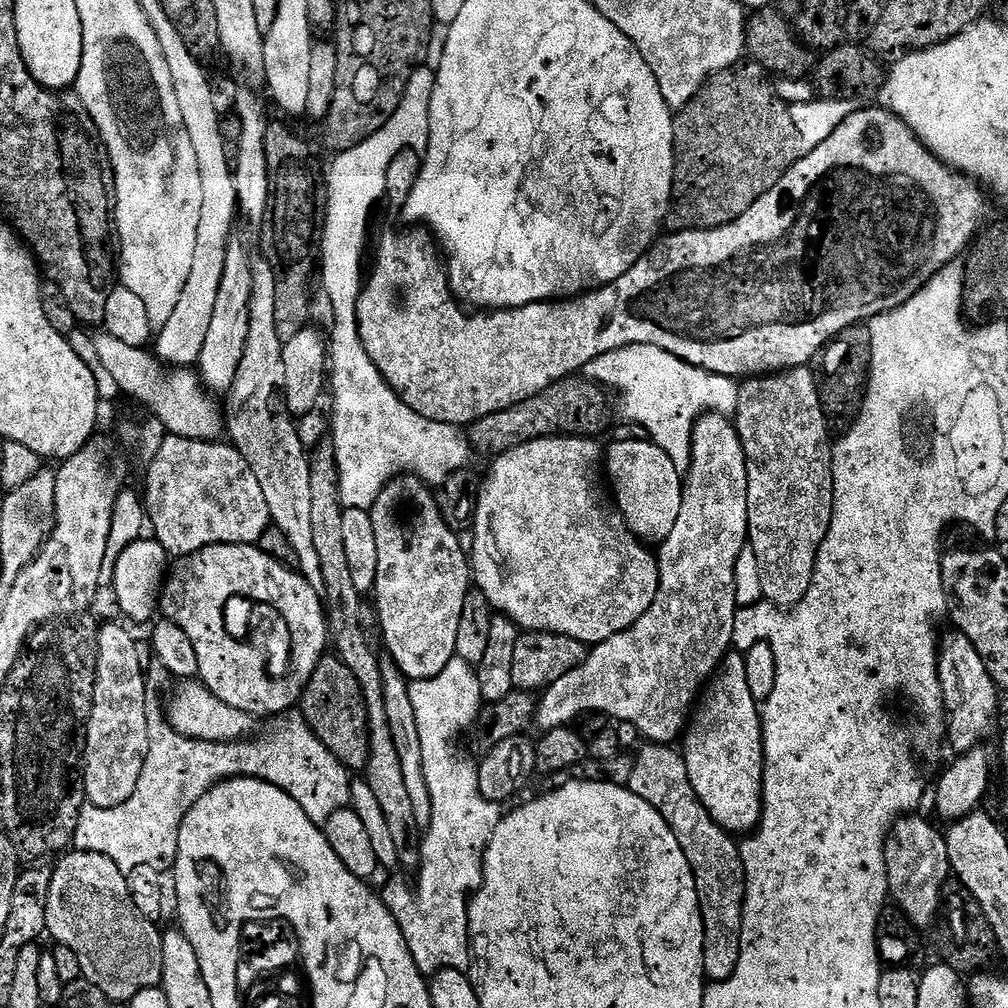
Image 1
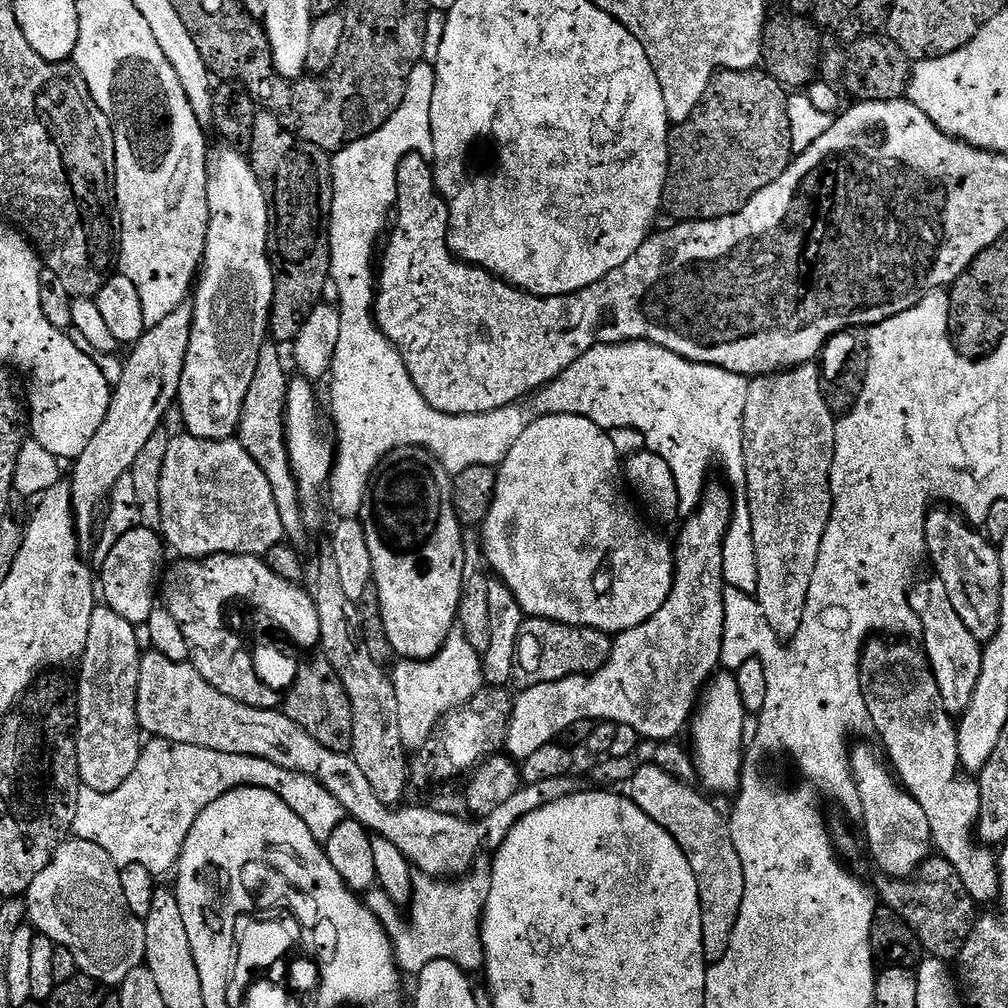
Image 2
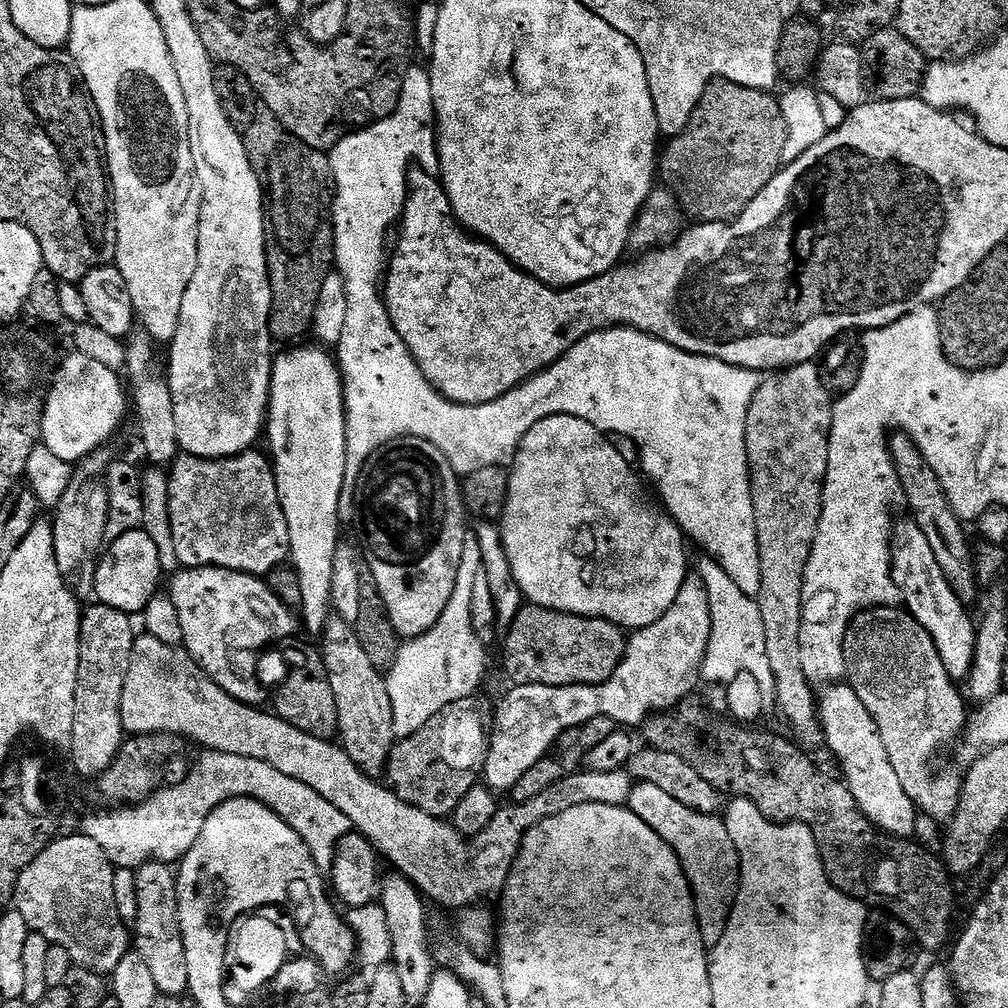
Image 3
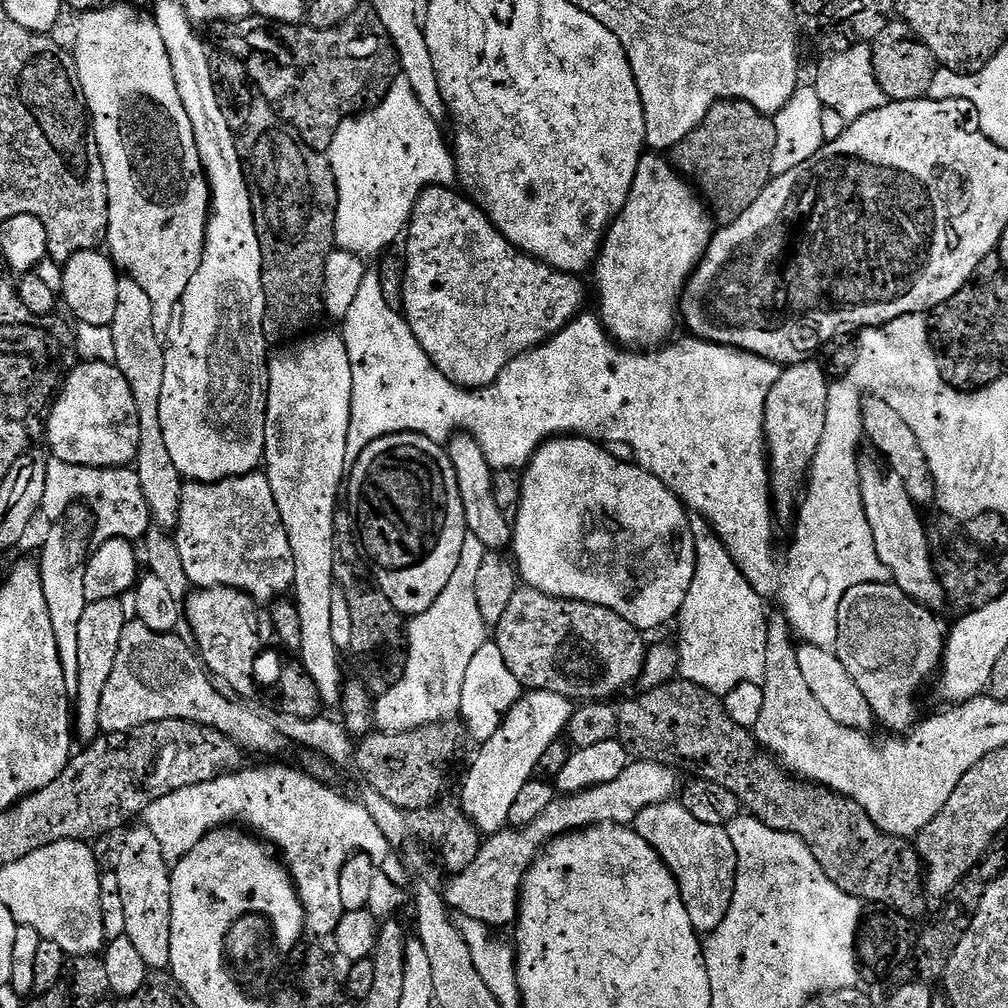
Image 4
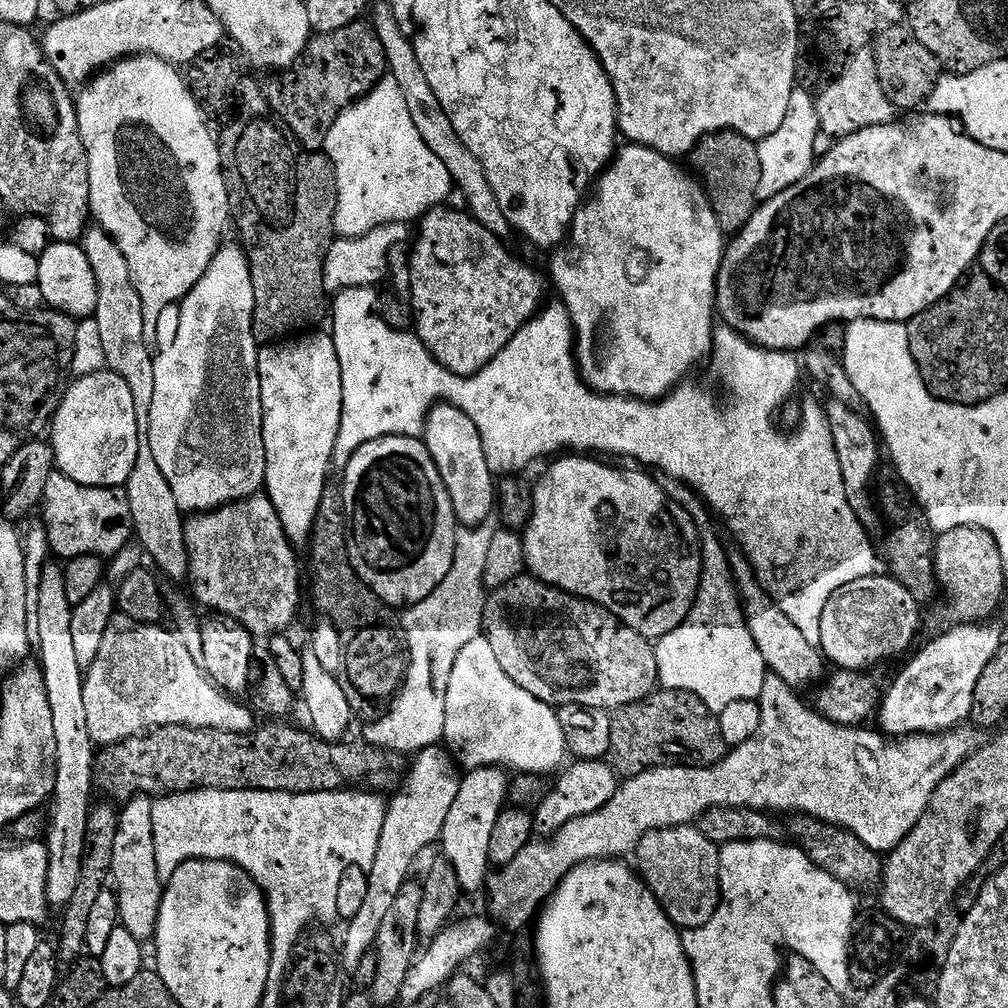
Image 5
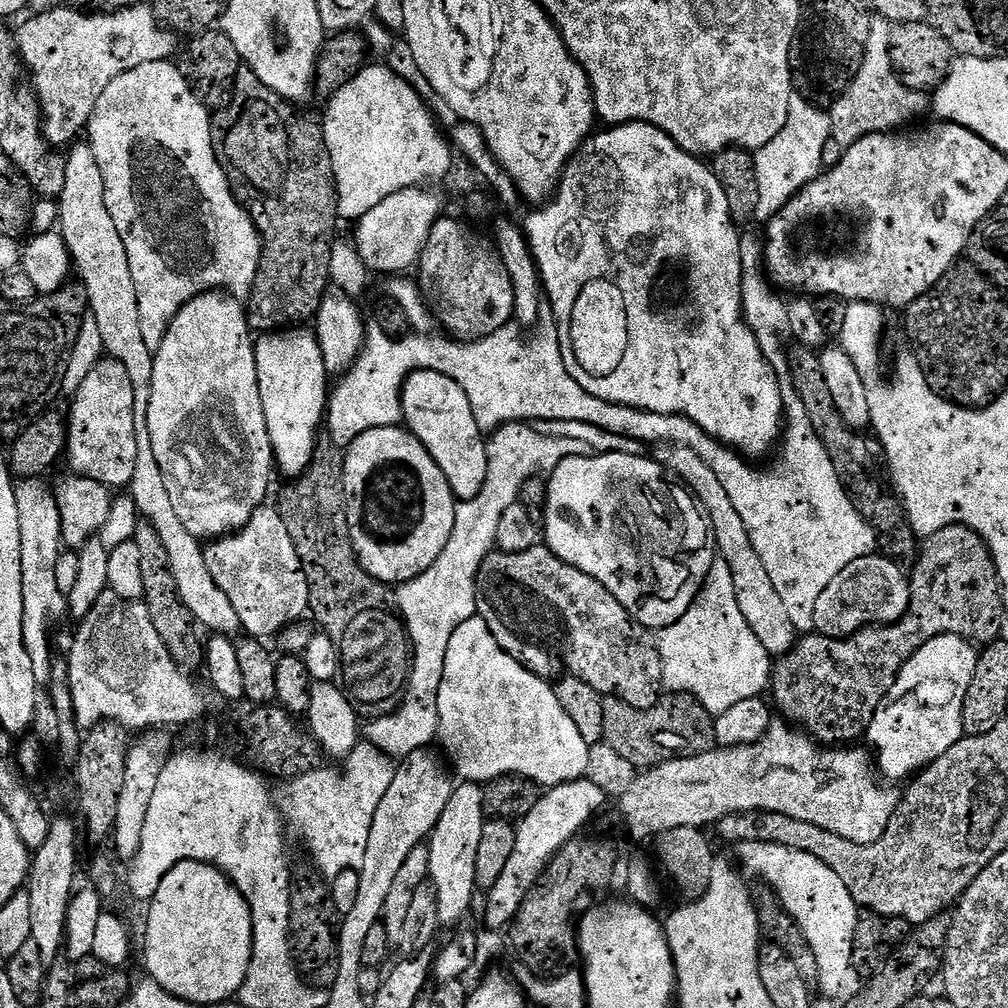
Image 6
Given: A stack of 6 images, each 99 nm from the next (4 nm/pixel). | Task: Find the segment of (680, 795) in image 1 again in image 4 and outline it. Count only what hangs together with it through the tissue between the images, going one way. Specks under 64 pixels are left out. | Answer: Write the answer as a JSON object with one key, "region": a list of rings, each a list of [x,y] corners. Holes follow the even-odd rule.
{"region":[[[675,799],[646,806],[646,810],[632,820],[631,827],[650,842],[678,882],[686,914],[690,914],[690,926],[694,926],[696,935],[701,938],[711,936],[718,926],[722,926],[722,918],[726,918],[730,910],[736,885],[736,851],[727,827],[716,828],[698,822],[698,818]]]}

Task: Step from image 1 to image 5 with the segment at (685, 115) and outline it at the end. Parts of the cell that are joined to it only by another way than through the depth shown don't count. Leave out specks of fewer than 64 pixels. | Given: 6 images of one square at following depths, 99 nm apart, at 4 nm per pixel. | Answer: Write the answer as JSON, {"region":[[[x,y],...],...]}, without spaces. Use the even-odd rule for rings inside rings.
{"region":[[[740,130],[710,132],[697,142],[690,153],[690,159],[696,163],[695,171],[706,181],[721,221],[728,226],[743,226],[756,213],[760,200],[759,183],[763,166],[757,141]]]}

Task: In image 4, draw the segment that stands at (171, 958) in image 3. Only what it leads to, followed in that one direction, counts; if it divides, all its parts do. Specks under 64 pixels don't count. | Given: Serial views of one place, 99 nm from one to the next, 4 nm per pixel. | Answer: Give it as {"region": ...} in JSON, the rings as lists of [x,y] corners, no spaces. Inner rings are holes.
{"region":[[[146,826],[136,827],[129,827],[123,833],[125,836],[120,844],[120,857],[114,865],[120,891],[119,898],[122,910],[126,914],[124,935],[130,942],[134,942],[138,954],[142,954],[142,962],[146,962],[149,970],[164,970],[170,962],[170,861],[152,831]]]}

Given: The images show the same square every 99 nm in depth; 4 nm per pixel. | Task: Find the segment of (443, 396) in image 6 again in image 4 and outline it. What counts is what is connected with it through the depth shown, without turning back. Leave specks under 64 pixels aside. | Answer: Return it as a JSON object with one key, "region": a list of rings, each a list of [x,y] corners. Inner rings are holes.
{"region":[[[457,434],[448,441],[446,451],[458,478],[458,494],[462,494],[462,510],[466,514],[468,534],[478,538],[487,551],[504,552],[512,543],[514,528],[509,520],[502,518],[502,510],[498,510],[492,481],[494,469],[486,462],[482,448],[473,436]]]}

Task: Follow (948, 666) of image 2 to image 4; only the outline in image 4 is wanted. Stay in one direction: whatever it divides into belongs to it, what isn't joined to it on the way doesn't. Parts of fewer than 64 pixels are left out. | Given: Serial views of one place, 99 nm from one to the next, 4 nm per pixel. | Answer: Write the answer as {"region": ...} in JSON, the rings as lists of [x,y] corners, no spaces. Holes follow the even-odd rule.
{"region":[[[864,454],[860,457],[860,493],[864,503],[864,517],[870,526],[870,534],[874,534],[874,546],[878,550],[878,558],[891,583],[897,584],[911,600],[925,604],[928,609],[940,610],[940,607],[944,608],[946,604],[944,590],[936,576],[933,553],[928,545],[926,521],[920,517],[921,509],[910,498],[910,494],[906,494],[906,486],[902,486],[898,474],[894,474],[887,463],[881,462],[875,455],[872,456]]]}

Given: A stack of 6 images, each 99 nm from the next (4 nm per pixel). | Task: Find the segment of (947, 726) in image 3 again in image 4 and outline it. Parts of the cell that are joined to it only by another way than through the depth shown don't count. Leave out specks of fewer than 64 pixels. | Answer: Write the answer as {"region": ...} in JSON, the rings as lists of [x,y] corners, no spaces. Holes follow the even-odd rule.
{"region":[[[881,582],[878,584],[859,584],[842,598],[838,606],[838,630],[834,651],[836,657],[846,666],[846,674],[854,678],[858,690],[870,702],[873,717],[884,728],[889,728],[892,734],[907,734],[916,727],[916,695],[920,687],[928,679],[937,675],[944,659],[944,645],[946,643],[946,628],[940,625],[935,611],[928,609],[925,604],[911,600],[897,584]]]}

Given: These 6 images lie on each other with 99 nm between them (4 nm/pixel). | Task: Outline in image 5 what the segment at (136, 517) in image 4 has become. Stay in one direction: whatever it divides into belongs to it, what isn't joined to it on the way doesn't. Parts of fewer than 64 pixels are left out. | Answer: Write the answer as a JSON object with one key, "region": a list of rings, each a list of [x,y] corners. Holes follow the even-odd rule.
{"region":[[[53,470],[50,482],[46,482],[46,490],[42,501],[44,512],[43,525],[48,530],[48,543],[51,551],[65,556],[65,561],[77,560],[80,556],[94,556],[99,553],[101,557],[112,558],[133,539],[134,523],[132,510],[127,495],[116,488],[95,488],[86,484],[79,484],[65,472]]]}

